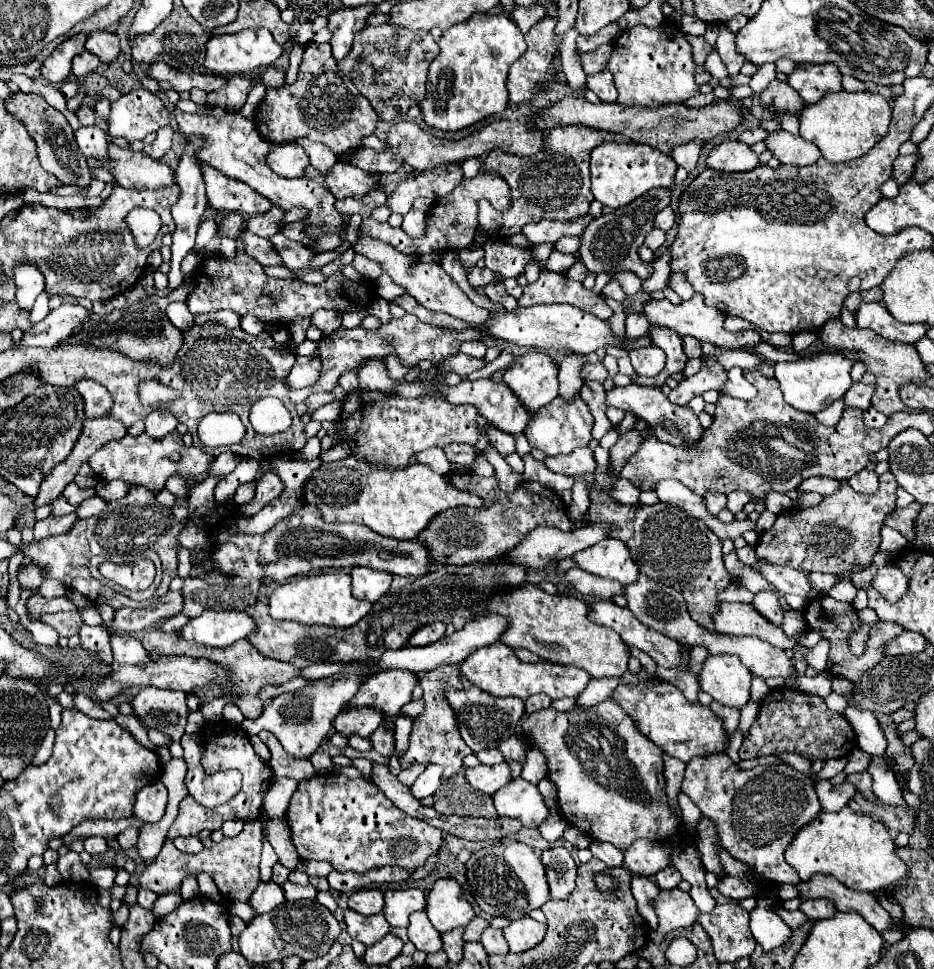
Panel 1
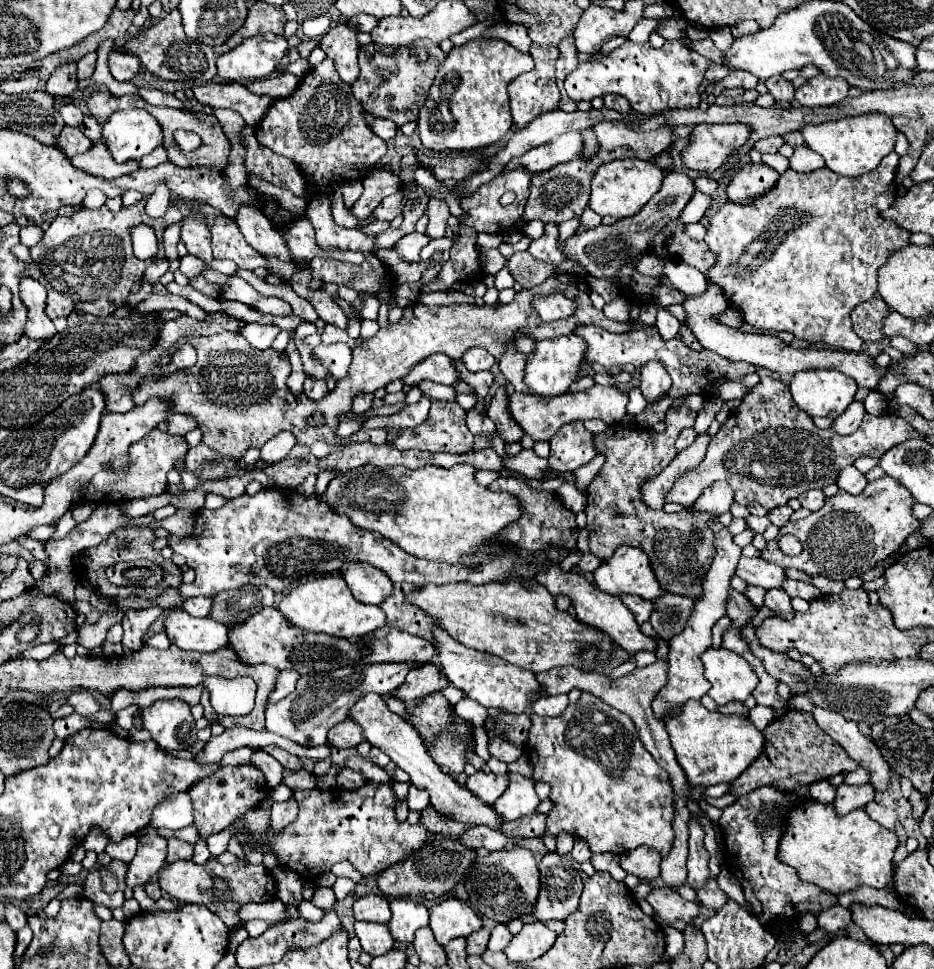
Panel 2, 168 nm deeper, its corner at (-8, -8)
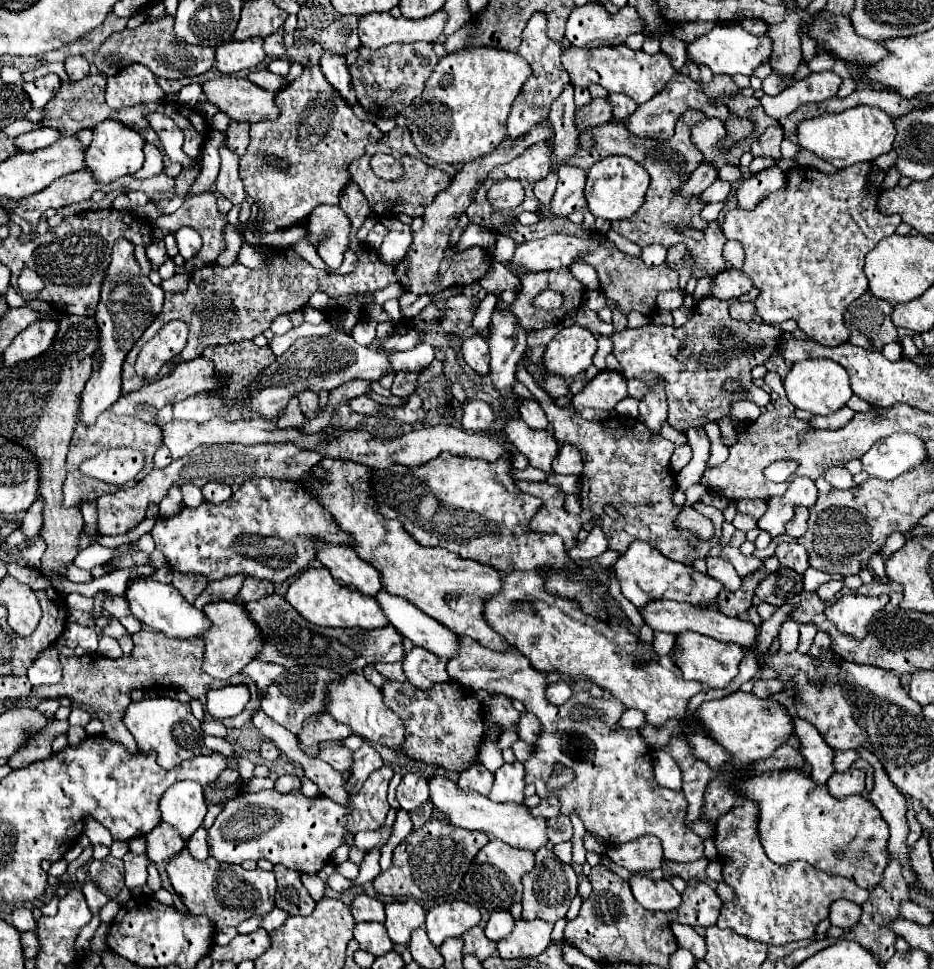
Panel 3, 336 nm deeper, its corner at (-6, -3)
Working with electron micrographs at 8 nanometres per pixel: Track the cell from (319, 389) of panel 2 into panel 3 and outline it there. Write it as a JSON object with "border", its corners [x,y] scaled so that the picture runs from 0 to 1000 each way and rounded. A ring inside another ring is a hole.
{"border":[[[323,404],[323,408],[319,408],[321,412],[321,422],[323,426],[334,432],[338,428],[338,422],[340,422],[340,408],[336,408],[334,404]]]}

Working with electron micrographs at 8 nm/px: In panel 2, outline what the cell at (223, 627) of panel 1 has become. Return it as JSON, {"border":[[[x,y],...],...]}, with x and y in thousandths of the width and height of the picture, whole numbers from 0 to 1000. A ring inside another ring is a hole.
{"border":[[[182,627],[176,636],[176,652],[195,671],[229,673],[244,667],[244,646],[229,638],[210,638],[195,627]]]}

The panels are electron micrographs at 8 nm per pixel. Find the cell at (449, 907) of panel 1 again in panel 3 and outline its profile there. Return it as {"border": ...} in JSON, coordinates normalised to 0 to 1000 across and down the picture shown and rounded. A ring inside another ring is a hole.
{"border":[[[478,930],[456,940],[456,961],[465,977],[480,967],[493,967],[514,953],[514,940],[497,930]]]}

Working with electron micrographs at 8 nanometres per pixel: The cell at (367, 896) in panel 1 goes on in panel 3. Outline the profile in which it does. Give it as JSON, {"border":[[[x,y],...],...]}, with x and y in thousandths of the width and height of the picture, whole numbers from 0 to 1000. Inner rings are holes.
{"border":[[[381,924],[377,930],[377,946],[381,950],[405,950],[411,953],[411,932],[396,924]]]}

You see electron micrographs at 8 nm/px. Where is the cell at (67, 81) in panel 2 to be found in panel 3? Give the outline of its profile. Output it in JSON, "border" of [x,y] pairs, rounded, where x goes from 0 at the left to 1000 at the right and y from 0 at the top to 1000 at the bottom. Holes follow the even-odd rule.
{"border":[[[51,75],[39,84],[32,84],[32,86],[26,86],[26,94],[32,98],[32,104],[34,104],[34,110],[36,112],[47,112],[49,106],[62,96],[62,90],[64,90],[64,79],[60,75]]]}

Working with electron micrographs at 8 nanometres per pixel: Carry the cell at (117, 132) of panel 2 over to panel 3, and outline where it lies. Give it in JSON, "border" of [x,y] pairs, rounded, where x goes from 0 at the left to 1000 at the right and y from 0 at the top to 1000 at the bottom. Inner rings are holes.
{"border":[[[113,123],[113,127],[107,127],[105,131],[101,131],[101,143],[92,154],[92,172],[103,181],[107,189],[118,189],[131,181],[146,179],[154,168],[154,156],[152,156],[154,148],[156,143],[152,143],[148,135]]]}

